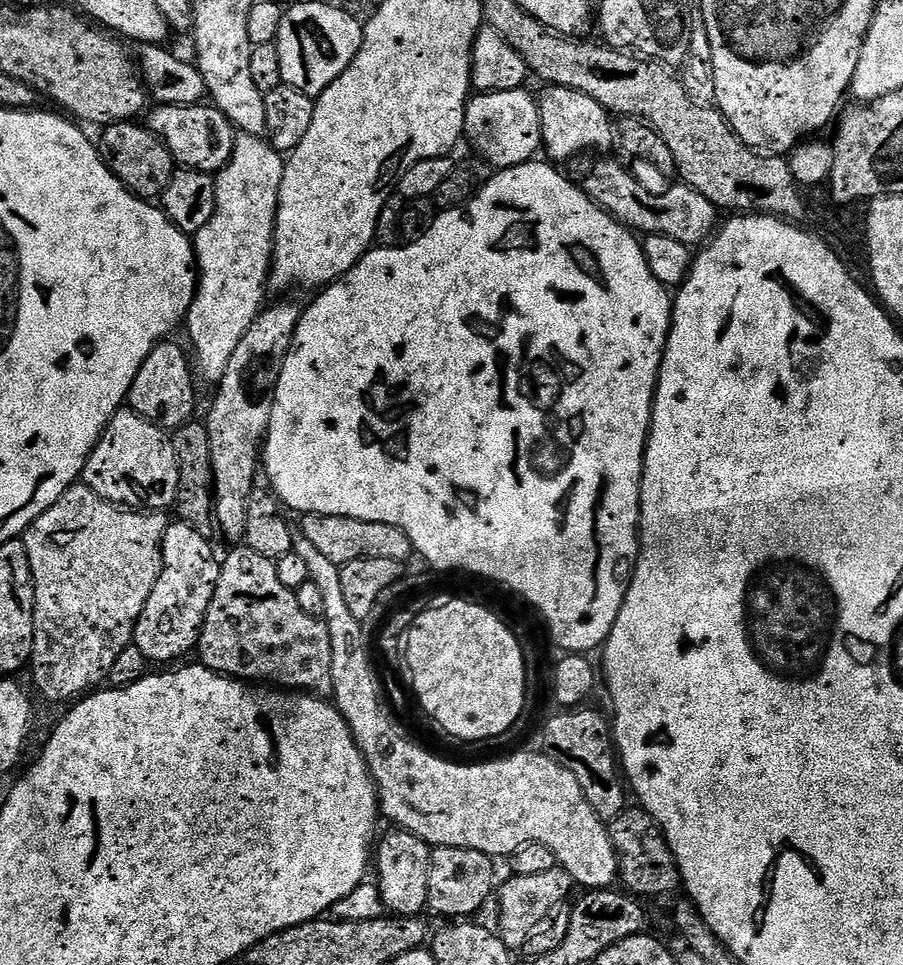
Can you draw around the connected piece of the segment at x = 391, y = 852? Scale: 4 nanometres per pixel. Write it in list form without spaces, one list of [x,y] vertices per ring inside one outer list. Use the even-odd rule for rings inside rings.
[[[393,827],[391,831],[384,837],[379,837],[378,847],[374,852],[374,872],[380,875],[380,897],[391,915],[419,917],[423,913],[420,911],[428,908],[432,848],[413,832],[406,832],[397,827]]]

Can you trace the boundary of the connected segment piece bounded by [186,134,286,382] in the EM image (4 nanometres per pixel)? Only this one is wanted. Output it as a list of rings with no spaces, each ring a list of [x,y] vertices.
[[[237,135],[228,165],[215,173],[214,214],[210,222],[206,222],[206,226],[202,226],[202,230],[194,234],[198,283],[186,321],[189,340],[187,343],[190,348],[192,343],[191,351],[194,353],[199,375],[201,372],[206,379],[212,380],[211,382],[218,382],[222,374],[226,374],[226,365],[234,355],[238,342],[242,342],[242,334],[250,330],[250,326],[265,307],[264,284],[266,288],[272,271],[272,241],[276,239],[276,211],[280,201],[285,163],[285,157],[272,147],[264,136]]]

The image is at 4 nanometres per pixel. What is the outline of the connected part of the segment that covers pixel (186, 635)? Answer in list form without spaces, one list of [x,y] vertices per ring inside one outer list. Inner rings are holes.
[[[179,522],[169,523],[168,529],[166,530],[166,534],[164,535],[164,541],[162,542],[162,546],[160,547],[160,562],[161,562],[161,570],[160,577],[158,578],[158,582],[154,582],[154,590],[150,594],[150,598],[146,602],[146,606],[142,610],[142,614],[138,618],[138,622],[136,623],[136,635],[134,637],[134,644],[142,650],[142,654],[145,655],[145,658],[148,662],[154,662],[157,660],[158,663],[164,664],[167,660],[176,660],[179,656],[184,656],[188,651],[195,649],[197,645],[200,643],[200,631],[202,630],[202,626],[204,625],[204,619],[206,618],[207,608],[211,604],[211,599],[214,598],[215,594],[215,586],[218,582],[220,565],[221,561],[216,558],[215,554],[212,553],[212,548],[208,545],[210,542],[208,536],[203,536],[202,534],[198,534],[198,530],[194,530],[189,526],[189,524],[182,524]]]

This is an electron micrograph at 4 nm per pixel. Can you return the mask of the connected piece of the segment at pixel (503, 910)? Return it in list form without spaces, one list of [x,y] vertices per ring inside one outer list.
[[[556,867],[545,870],[543,874],[509,875],[509,880],[498,888],[500,894],[500,928],[498,935],[501,942],[510,949],[527,949],[542,930],[552,925],[554,917],[561,911],[564,899],[574,889],[572,875],[565,868]]]

